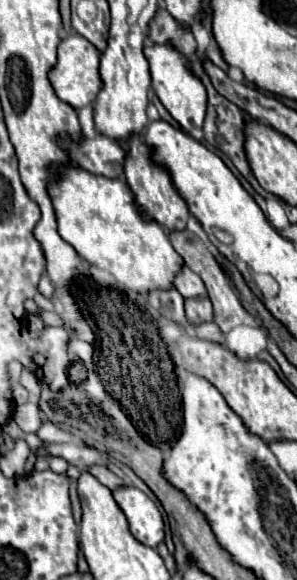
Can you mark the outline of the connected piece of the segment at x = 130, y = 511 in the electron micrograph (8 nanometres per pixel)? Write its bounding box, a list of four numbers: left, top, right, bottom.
[114,487,164,549]

